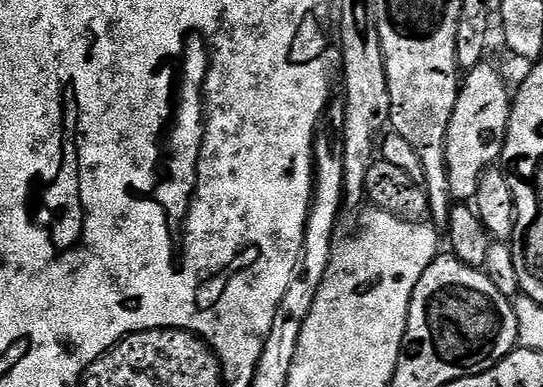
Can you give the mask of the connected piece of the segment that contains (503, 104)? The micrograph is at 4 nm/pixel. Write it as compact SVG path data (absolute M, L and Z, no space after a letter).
M491 62L477 65L462 77L457 106L453 110L447 135L449 186L456 201L474 201L483 175L502 157L509 130L512 99L512 89L507 89L502 74Z

